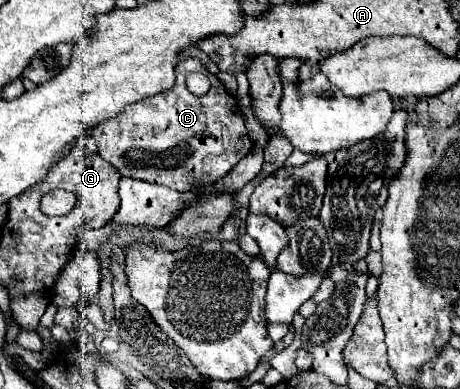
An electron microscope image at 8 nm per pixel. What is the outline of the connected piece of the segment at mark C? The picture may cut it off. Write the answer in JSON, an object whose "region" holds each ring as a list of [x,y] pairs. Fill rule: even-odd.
{"region":[[[186,58],[176,66],[174,88],[126,106],[120,116],[96,126],[92,138],[98,144],[98,154],[114,166],[120,176],[174,190],[194,190],[196,186],[214,184],[252,148],[250,130],[246,128],[236,98],[198,58]],[[188,72],[202,72],[210,78],[212,88],[206,96],[194,96],[188,92],[184,80]]]}

